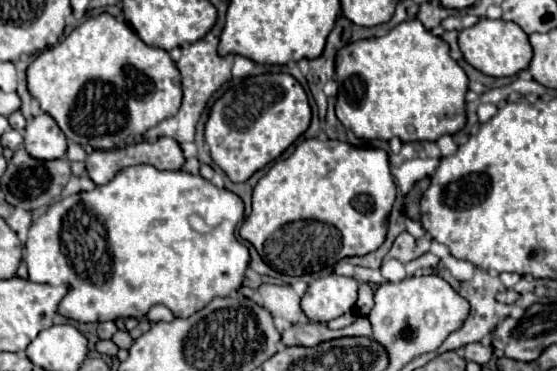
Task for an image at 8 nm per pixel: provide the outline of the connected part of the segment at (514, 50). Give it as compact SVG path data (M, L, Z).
M481 18L475 26L461 30L459 48L465 60L487 76L515 76L517 72L529 66L531 56L533 56L527 34L515 22L489 20L489 18Z

